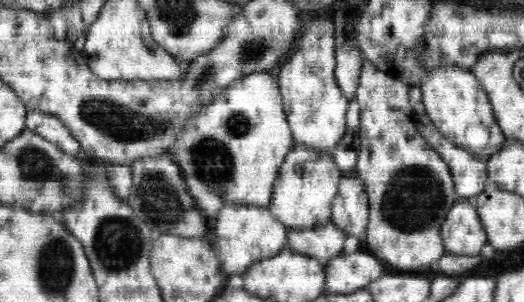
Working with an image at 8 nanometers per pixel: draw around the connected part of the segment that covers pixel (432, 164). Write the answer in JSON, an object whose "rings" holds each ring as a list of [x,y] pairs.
{"rings":[[[370,59],[361,61],[362,71],[355,99],[360,107],[360,148],[357,154],[356,174],[364,182],[369,196],[369,224],[364,235],[368,252],[394,269],[418,269],[422,265],[434,265],[446,255],[441,225],[450,209],[458,201],[449,164],[421,136],[412,119],[409,102],[410,85],[400,79],[382,73]]]}

